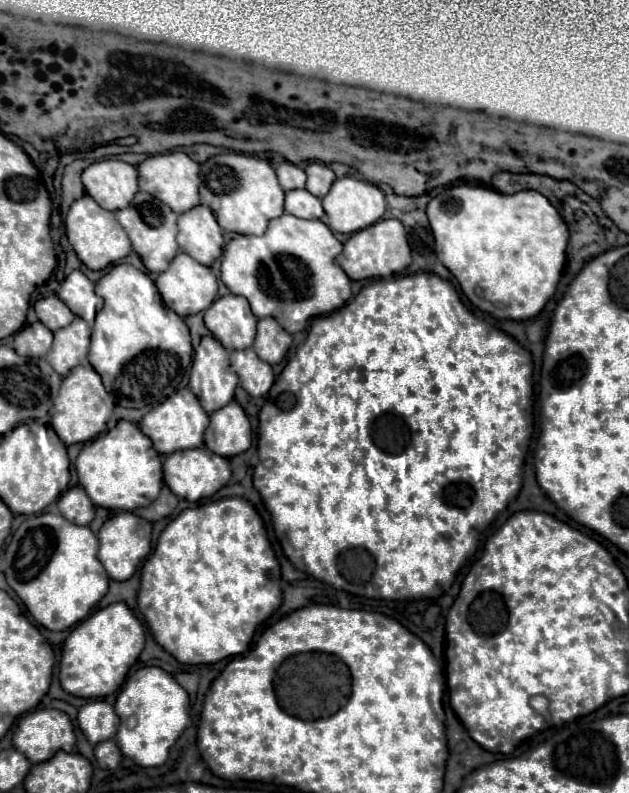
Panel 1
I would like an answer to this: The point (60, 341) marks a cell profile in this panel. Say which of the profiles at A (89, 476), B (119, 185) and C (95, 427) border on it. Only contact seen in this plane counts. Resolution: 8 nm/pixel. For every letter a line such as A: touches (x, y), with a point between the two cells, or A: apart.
A: apart
B: apart
C: touches (73, 368)

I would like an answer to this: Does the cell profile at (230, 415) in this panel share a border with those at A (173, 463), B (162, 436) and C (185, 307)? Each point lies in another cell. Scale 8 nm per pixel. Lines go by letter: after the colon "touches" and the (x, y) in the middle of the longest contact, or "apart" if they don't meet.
A: touches (215, 452)
B: touches (206, 429)
C: apart

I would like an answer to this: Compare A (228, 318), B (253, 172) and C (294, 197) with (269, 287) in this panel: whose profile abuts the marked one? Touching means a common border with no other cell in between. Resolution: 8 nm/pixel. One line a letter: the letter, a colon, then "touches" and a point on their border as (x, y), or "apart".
A: touches (248, 304)
B: touches (263, 232)
C: touches (304, 218)

